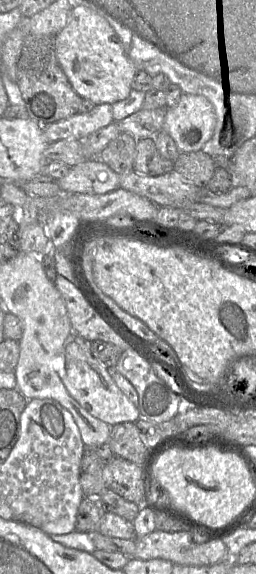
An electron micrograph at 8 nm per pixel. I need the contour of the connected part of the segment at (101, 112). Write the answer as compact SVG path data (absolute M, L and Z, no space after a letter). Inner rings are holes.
M96 105L86 114L76 114L67 119L42 126L44 136L49 143L63 139L83 141L93 132L114 122L112 105Z

